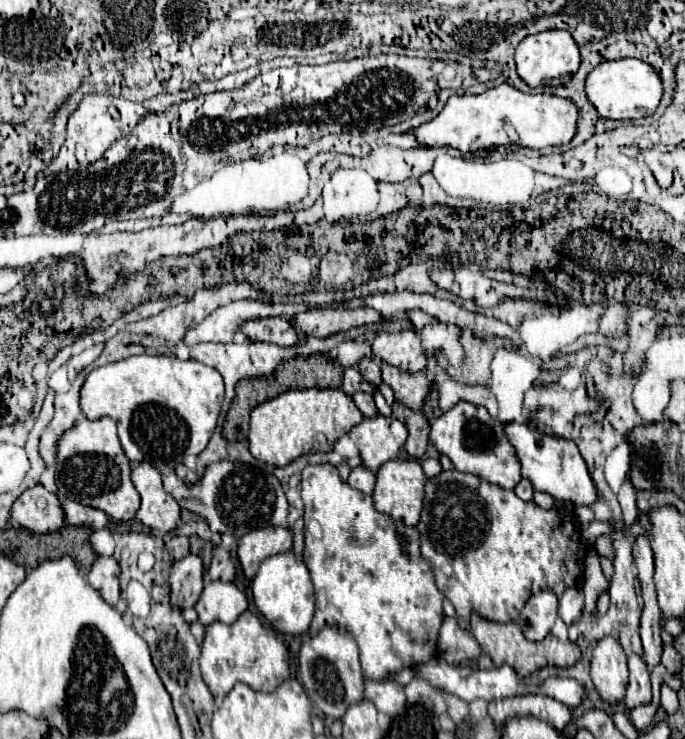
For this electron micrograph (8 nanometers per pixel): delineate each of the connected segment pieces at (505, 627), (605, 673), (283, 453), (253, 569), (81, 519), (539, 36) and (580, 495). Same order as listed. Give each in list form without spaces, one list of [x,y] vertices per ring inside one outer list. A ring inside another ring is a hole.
[[[471,615],[471,633],[475,635],[483,653],[487,653],[493,659],[495,667],[501,667],[507,663],[509,667],[513,667],[517,671],[519,677],[529,677],[531,673],[539,671],[545,665],[571,667],[581,659],[581,651],[575,643],[561,643],[553,635],[547,635],[541,643],[527,641],[527,637],[523,635],[523,631],[517,623],[495,623],[495,621],[487,621],[479,615]]]
[[[603,637],[591,657],[591,679],[601,699],[617,705],[625,699],[627,691],[627,657],[619,641]]]
[[[339,389],[287,391],[253,409],[249,421],[249,451],[267,465],[285,467],[301,455],[333,451],[335,441],[361,421],[363,413]]]
[[[285,527],[255,529],[241,537],[237,559],[241,563],[245,577],[251,579],[257,573],[263,559],[277,555],[277,553],[285,553],[291,547],[293,547],[293,535],[289,529]]]
[[[61,501],[63,509],[65,509],[65,519],[69,525],[83,525],[83,527],[93,527],[95,529],[101,529],[101,527],[109,527],[111,519],[99,511],[99,509],[93,509],[93,507],[85,507],[77,501]]]
[[[549,29],[549,31],[541,31],[535,35],[527,35],[515,51],[515,63],[517,63],[517,73],[519,77],[531,85],[531,87],[539,87],[539,85],[563,85],[567,83],[573,73],[579,69],[579,45],[575,43],[573,35],[565,29]]]
[[[509,423],[505,425],[505,433],[517,449],[517,457],[521,461],[521,475],[527,477],[537,491],[549,493],[557,503],[569,501],[573,505],[593,505],[599,499],[587,463],[573,441],[551,435],[537,435],[525,423]]]

